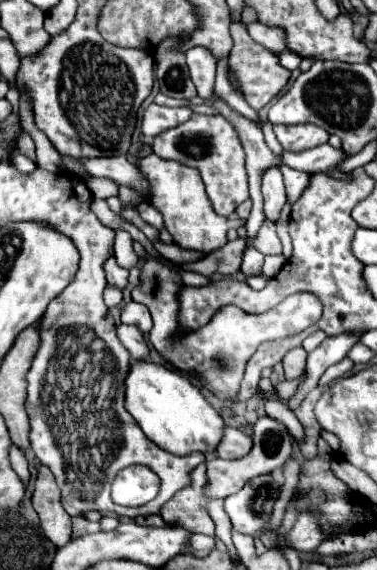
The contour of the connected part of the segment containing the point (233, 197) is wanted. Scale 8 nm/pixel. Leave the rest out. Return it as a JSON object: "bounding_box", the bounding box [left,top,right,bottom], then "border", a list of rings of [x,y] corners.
{"bounding_box":[151,115,249,217],"border":[[[191,115],[191,119],[185,121],[183,125],[157,135],[151,141],[151,149],[153,149],[153,153],[157,153],[163,159],[173,159],[173,161],[185,163],[189,167],[195,167],[203,177],[207,195],[209,195],[217,215],[229,217],[243,201],[249,199],[245,151],[237,137],[235,127],[225,117]]]}

